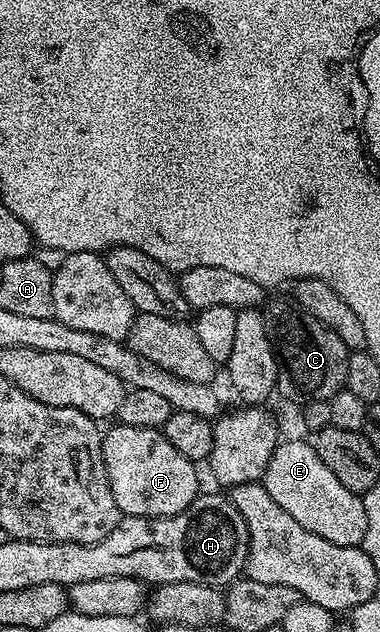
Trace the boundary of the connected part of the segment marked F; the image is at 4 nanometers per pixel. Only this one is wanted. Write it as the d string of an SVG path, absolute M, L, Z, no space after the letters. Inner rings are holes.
M119 423L113 427L102 437L102 457L122 516L175 516L200 495L195 461L184 458L161 430Z

